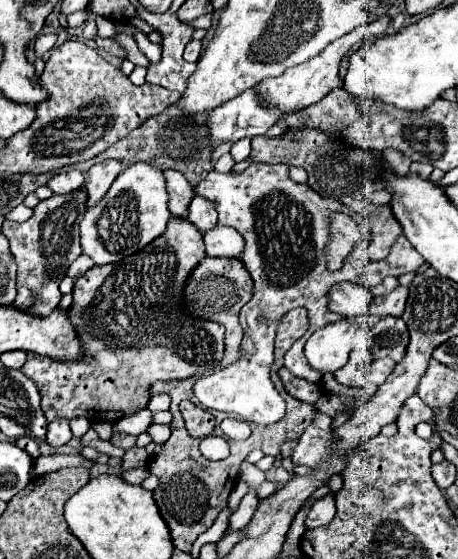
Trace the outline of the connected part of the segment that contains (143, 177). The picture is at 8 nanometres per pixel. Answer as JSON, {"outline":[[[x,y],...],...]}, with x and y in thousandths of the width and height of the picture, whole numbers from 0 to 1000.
{"outline":[[[290,290],[242,329],[234,347],[181,386],[172,401],[172,426],[181,454],[207,472],[260,469],[273,454],[317,444],[334,426],[360,415],[373,379],[365,376],[365,340],[356,308],[321,290]]]}

